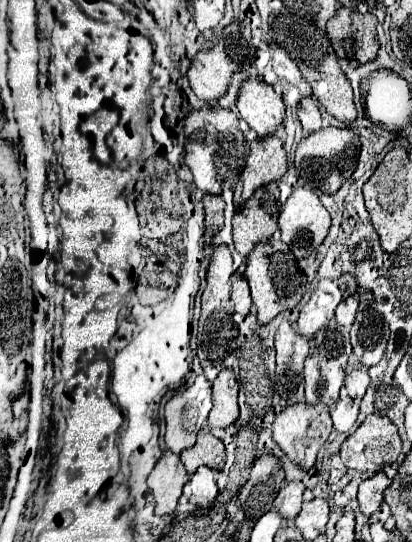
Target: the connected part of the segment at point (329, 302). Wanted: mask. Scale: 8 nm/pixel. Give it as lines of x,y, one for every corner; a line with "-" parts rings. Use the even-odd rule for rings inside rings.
329,279
319,281
311,299
299,313
297,333
307,339
313,339
315,333
329,323
341,299
343,299
343,293
339,291
335,281
329,281

